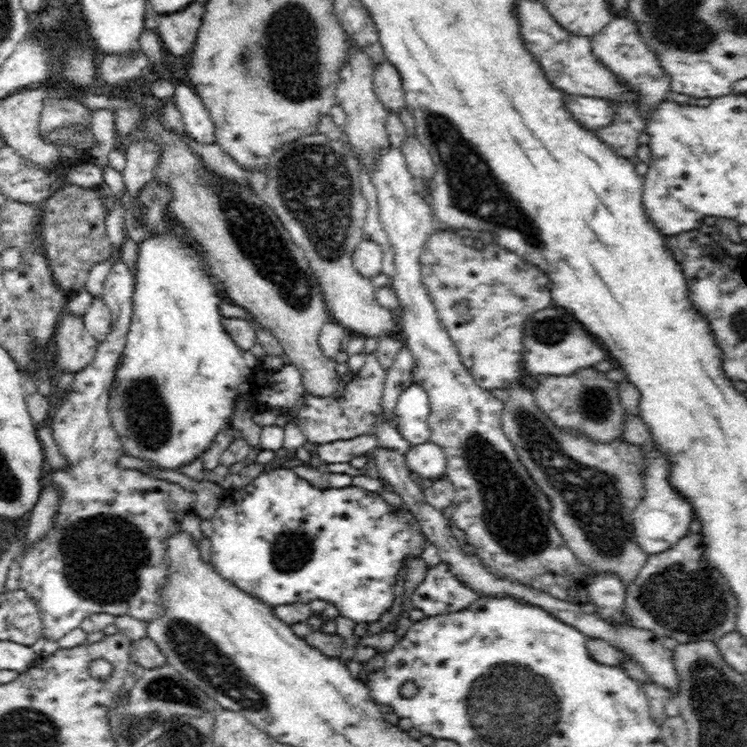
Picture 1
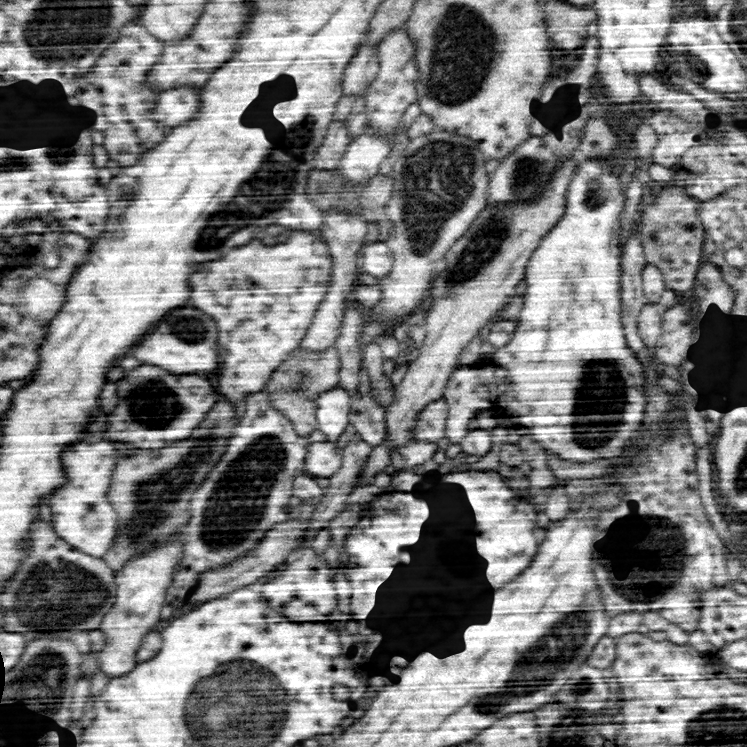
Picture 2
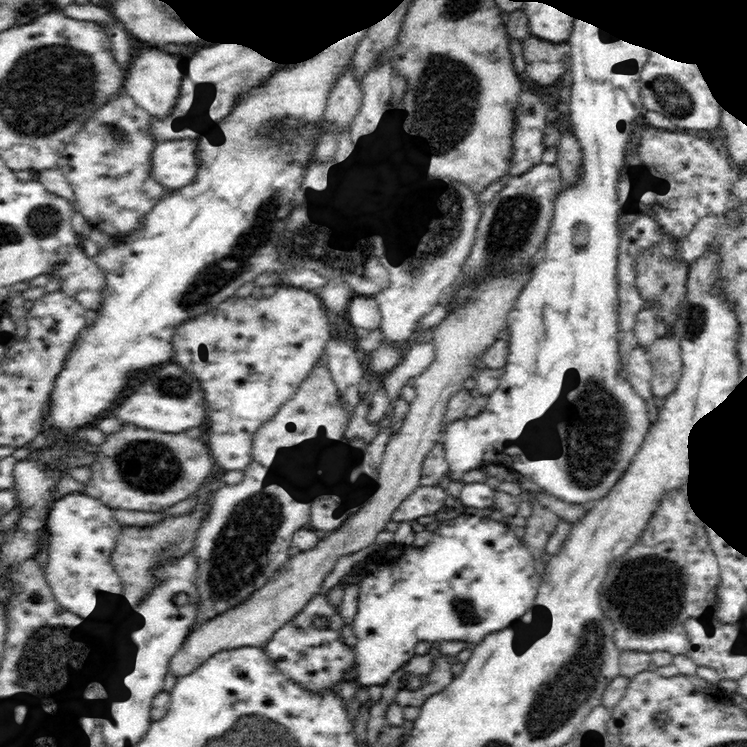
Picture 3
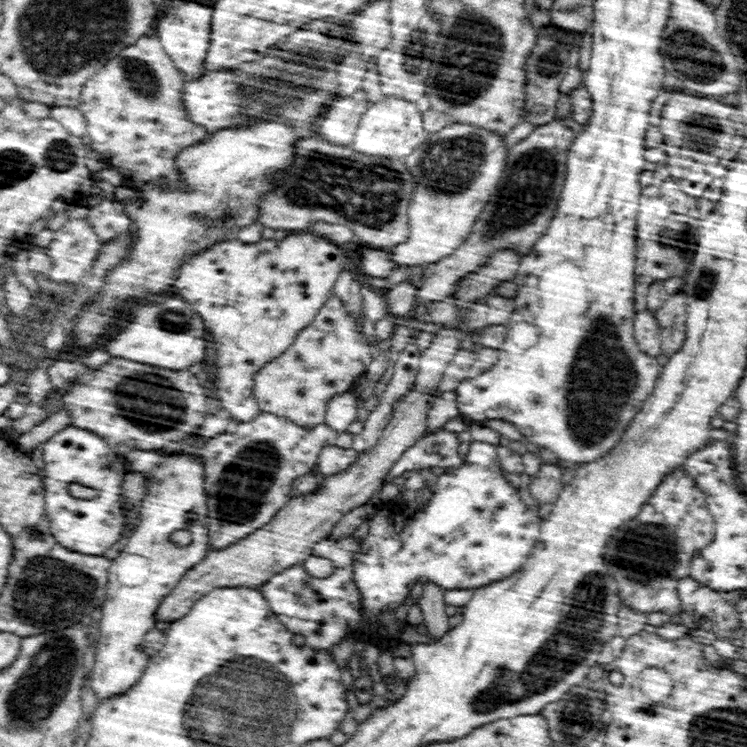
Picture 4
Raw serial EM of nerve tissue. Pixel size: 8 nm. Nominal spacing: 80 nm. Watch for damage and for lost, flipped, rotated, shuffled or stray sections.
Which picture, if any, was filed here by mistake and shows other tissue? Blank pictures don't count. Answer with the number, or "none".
none

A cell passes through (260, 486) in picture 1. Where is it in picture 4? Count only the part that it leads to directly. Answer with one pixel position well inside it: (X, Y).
(476, 531)

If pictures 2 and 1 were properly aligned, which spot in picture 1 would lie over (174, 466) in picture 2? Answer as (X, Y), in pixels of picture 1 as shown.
(572, 466)

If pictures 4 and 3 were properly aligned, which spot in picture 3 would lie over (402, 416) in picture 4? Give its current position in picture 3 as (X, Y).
(398, 466)

